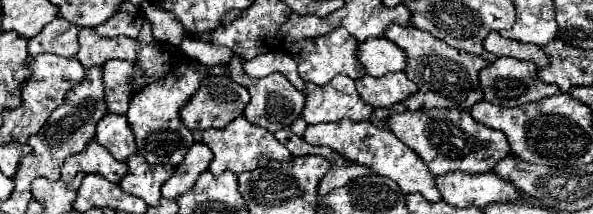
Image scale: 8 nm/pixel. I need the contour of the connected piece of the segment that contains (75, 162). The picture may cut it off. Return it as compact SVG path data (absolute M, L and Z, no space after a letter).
M96 142L88 144L88 148L76 156L70 156L64 166L62 166L62 176L60 180L62 182L72 182L74 176L78 172L84 172L84 174L100 174L102 178L118 184L124 174L128 172L128 166L114 160L112 154L108 154L108 150Z

